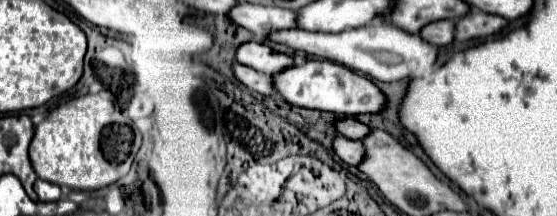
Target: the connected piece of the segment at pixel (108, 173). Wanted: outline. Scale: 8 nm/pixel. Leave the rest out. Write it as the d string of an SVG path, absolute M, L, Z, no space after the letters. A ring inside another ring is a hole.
M102 89L96 95L82 95L50 111L50 115L36 127L30 143L30 161L36 175L48 183L66 185L70 189L80 189L80 191L102 189L118 181L120 177L124 177L140 147L140 135L132 127L126 127L122 123L122 115L118 113L120 111L118 111L116 97L106 89Z

